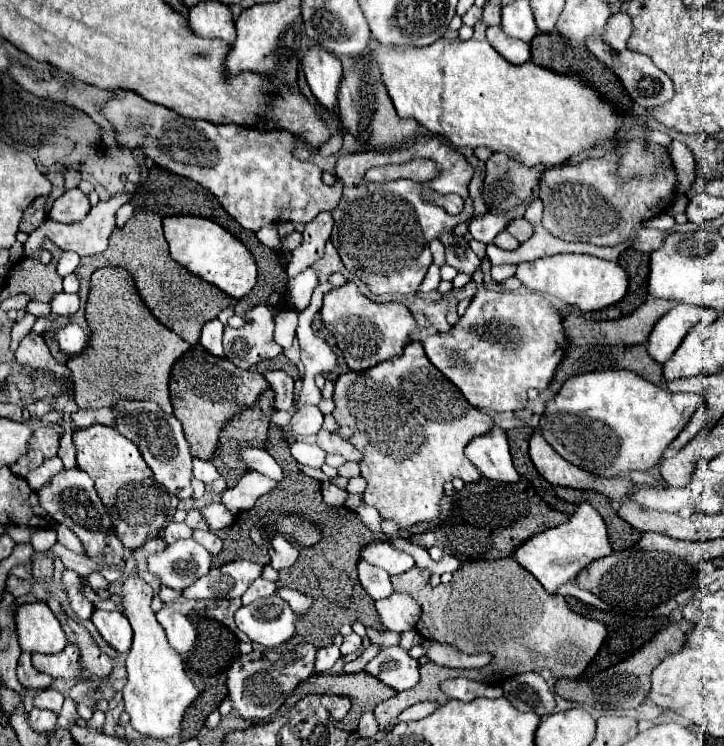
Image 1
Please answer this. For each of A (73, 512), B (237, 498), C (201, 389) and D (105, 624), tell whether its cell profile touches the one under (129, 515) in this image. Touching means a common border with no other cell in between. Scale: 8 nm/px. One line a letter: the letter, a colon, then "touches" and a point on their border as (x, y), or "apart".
A: touches (98, 496)
B: apart
C: apart
D: apart

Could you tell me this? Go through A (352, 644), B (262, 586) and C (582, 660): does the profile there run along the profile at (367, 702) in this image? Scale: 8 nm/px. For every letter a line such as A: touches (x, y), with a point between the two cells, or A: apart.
A: apart
B: apart
C: touches (384, 700)

